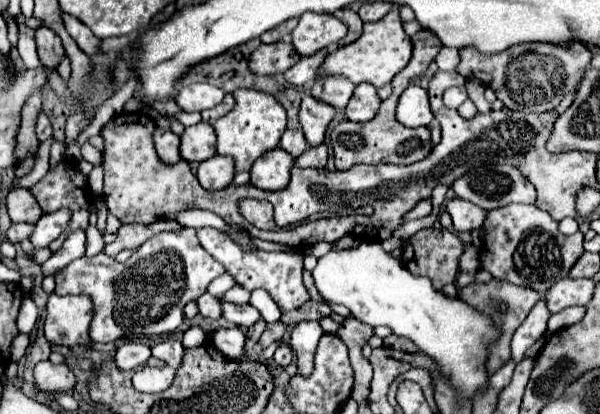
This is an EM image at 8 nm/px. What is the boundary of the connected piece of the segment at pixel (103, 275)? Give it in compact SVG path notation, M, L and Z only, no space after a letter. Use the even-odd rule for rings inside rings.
M185 227L175 233L159 233L145 241L125 263L113 257L97 255L97 265L89 265L91 259L81 257L81 279L69 275L69 267L55 275L57 295L89 295L93 301L93 321L89 337L93 343L109 343L117 339L135 337L161 337L179 329L185 321L183 307L189 301L197 301L209 287L209 283L223 275L221 263L217 263L199 243L197 231Z

